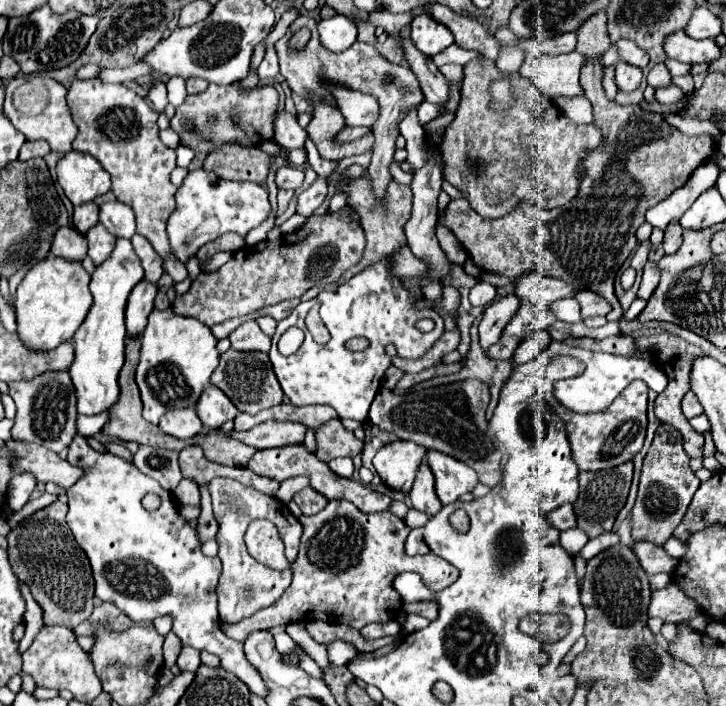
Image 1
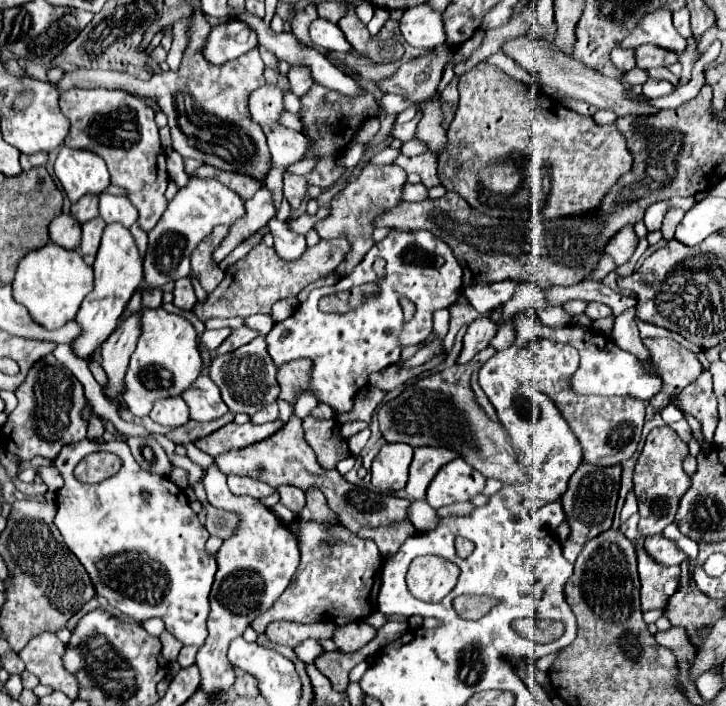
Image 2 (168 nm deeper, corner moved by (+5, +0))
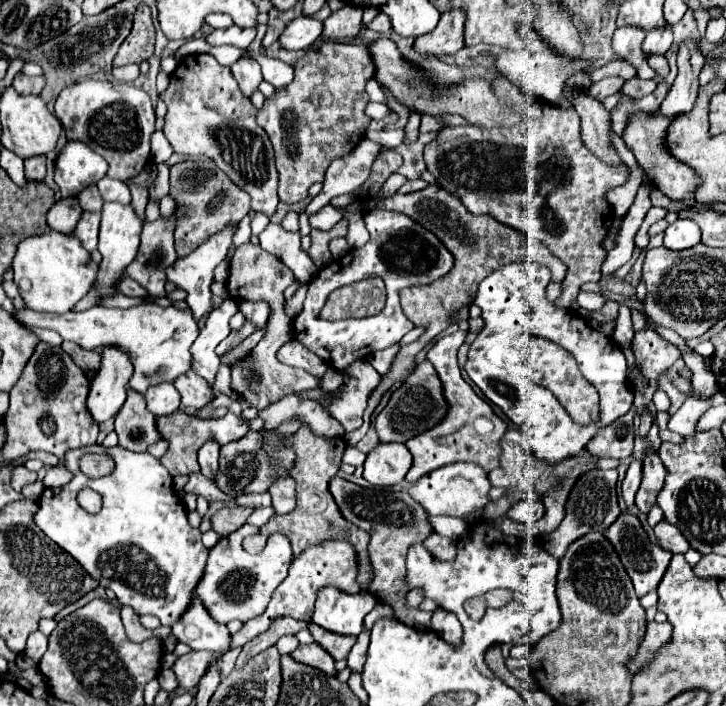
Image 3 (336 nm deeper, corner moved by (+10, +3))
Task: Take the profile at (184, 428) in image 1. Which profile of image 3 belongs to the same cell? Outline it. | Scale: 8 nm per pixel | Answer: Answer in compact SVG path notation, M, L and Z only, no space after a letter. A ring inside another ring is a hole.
M162 382L162 386L150 386L150 390L144 396L146 396L148 410L154 416L172 414L180 406L180 394L170 382Z

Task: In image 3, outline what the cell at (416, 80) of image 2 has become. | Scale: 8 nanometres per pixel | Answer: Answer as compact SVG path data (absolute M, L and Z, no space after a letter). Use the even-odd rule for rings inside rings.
M458 8L444 12L440 16L438 26L430 34L416 38L414 48L418 52L426 52L426 54L454 54L454 52L458 52L460 48L464 48L464 38L462 38L464 22L466 22L466 14L462 14Z

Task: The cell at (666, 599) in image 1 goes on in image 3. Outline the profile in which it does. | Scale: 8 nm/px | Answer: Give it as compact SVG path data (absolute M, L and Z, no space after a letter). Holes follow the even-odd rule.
M624 510L624 512L618 516L618 520L616 520L608 530L604 530L604 534L606 534L606 538L612 542L616 554L620 556L620 562L624 564L624 568L626 568L632 584L634 584L634 590L636 590L638 598L642 598L642 596L644 596L646 592L650 592L650 590L656 590L656 586L660 584L660 580L662 580L662 576L664 576L664 572L666 572L668 564L670 564L672 552L662 550L662 546L654 544L654 542L648 538L646 530L642 528L638 516L636 516L636 514L630 514L628 510Z

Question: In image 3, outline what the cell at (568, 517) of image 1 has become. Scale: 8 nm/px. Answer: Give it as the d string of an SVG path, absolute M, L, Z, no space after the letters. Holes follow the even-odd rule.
M520 500L508 510L506 516L520 524L534 524L544 516L544 506L538 500Z

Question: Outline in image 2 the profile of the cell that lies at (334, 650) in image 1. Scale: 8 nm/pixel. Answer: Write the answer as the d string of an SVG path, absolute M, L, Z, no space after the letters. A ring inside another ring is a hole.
M307 639L307 641L303 641L303 643L299 643L299 645L295 647L295 653L297 653L297 657L299 657L301 661L313 663L317 657L321 657L321 655L325 653L325 649L321 647L319 641Z

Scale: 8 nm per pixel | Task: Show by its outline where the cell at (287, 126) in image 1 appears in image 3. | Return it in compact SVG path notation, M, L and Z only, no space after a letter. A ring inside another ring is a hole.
M240 58L238 62L234 62L234 64L230 66L230 70L232 70L236 82L240 84L242 92L244 92L246 96L250 96L250 94L258 88L258 84L262 82L260 64L258 64L254 58Z

